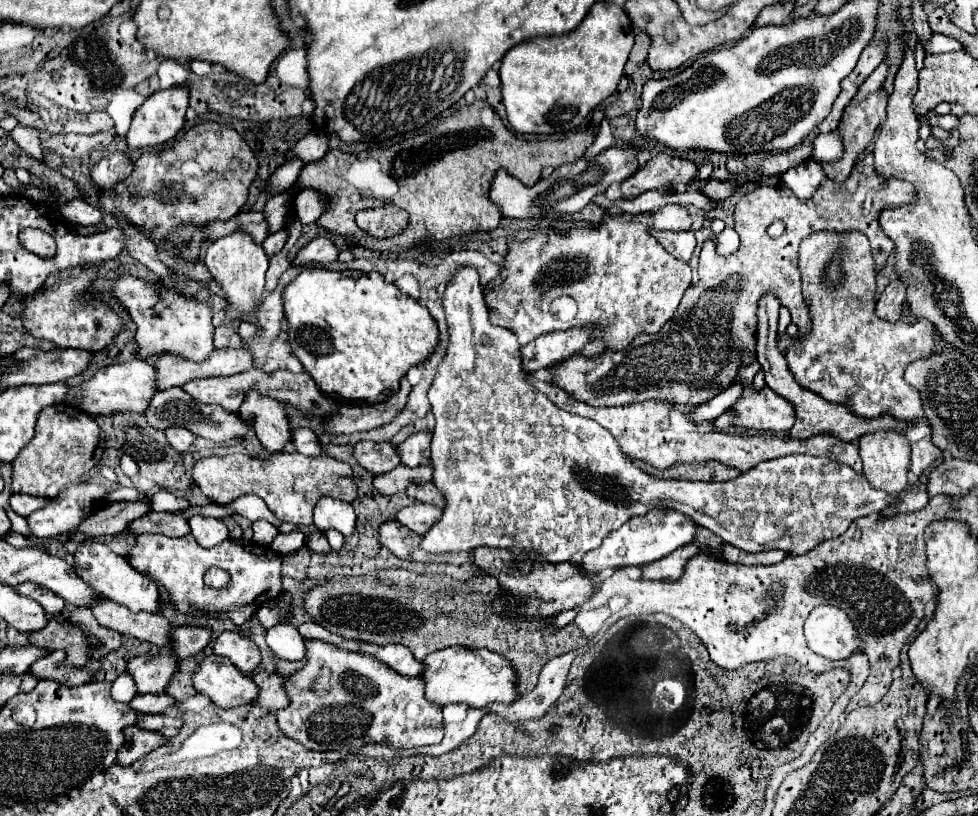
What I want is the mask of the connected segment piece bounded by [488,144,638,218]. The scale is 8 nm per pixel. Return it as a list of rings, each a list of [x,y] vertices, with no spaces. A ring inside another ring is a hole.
[[[624,144],[620,148],[610,146],[604,152],[600,152],[592,162],[586,158],[580,158],[572,164],[564,164],[554,168],[554,172],[548,178],[538,180],[532,188],[520,184],[516,178],[508,176],[504,170],[500,170],[492,182],[490,188],[490,200],[498,204],[508,218],[534,218],[540,214],[574,214],[582,210],[596,194],[602,194],[612,182],[622,182],[632,172],[638,170],[638,150],[632,148],[632,144]]]

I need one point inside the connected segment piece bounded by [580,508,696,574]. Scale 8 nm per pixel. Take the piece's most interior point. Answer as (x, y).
(643, 539)

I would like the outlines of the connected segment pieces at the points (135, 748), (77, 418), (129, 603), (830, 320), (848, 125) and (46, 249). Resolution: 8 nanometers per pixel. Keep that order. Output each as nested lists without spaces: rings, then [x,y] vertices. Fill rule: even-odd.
[[[138,726],[126,728],[126,744],[120,748],[118,752],[118,764],[122,766],[130,766],[136,760],[142,760],[146,754],[150,754],[152,750],[156,750],[158,746],[164,746],[168,742],[168,738],[160,732],[152,732],[152,730],[142,730]]]
[[[56,406],[44,408],[44,412],[40,412],[40,416],[38,416],[34,438],[22,448],[22,454],[12,462],[12,468],[14,468],[12,490],[30,494],[30,496],[40,496],[40,498],[56,496],[56,492],[60,492],[60,488],[66,488],[68,484],[78,484],[88,474],[88,470],[94,466],[94,458],[96,458],[96,462],[102,458],[100,444],[102,444],[102,430],[98,428],[94,416],[90,416],[78,408],[68,410],[68,406],[66,406],[66,412],[60,412]]]
[[[96,540],[82,542],[82,544],[78,544],[78,550],[74,554],[74,560],[76,560],[76,574],[90,588],[94,588],[100,596],[126,606],[134,614],[138,614],[138,612],[158,614],[160,612],[160,594],[158,594],[156,582],[150,576],[140,574],[138,570],[134,570],[128,564],[126,558],[114,554],[106,544],[96,542]]]
[[[816,232],[802,240],[800,244],[800,256],[798,256],[798,266],[802,274],[802,296],[808,302],[810,308],[810,318],[812,318],[812,328],[808,334],[796,338],[792,346],[786,348],[786,364],[790,374],[796,378],[796,382],[822,396],[828,402],[844,404],[848,406],[856,416],[862,418],[872,418],[880,416],[880,412],[892,412],[892,416],[900,416],[900,420],[918,420],[924,418],[922,410],[922,400],[918,396],[918,390],[912,388],[910,384],[904,382],[904,370],[910,362],[920,360],[920,358],[930,358],[940,354],[940,344],[938,344],[938,330],[932,326],[928,320],[918,320],[916,324],[906,324],[904,320],[898,322],[886,322],[876,316],[876,282],[874,282],[874,260],[870,254],[870,242],[868,238],[858,232]],[[834,258],[840,258],[840,268],[842,268],[842,280],[838,286],[830,286],[824,282],[826,268]]]
[[[880,86],[880,88],[878,88],[878,92],[870,94],[870,96],[868,96],[868,98],[864,98],[862,102],[852,100],[852,102],[844,108],[844,114],[842,114],[842,118],[840,118],[840,124],[838,124],[838,128],[836,128],[838,136],[842,138],[844,152],[842,152],[842,156],[840,156],[838,160],[820,162],[820,166],[822,166],[824,174],[826,174],[826,178],[834,180],[836,184],[846,182],[846,178],[850,176],[850,172],[852,172],[852,168],[854,168],[854,164],[856,164],[858,156],[860,156],[860,154],[868,148],[868,144],[870,144],[870,140],[872,140],[874,132],[876,132],[876,130],[878,130],[878,126],[882,124],[882,120],[884,120],[884,116],[886,116],[886,104],[888,104],[888,94],[886,94],[886,90]]]
[[[32,228],[24,230],[24,232],[20,234],[20,242],[22,242],[30,252],[38,254],[40,258],[50,258],[50,256],[56,254],[56,244],[54,244],[52,236],[46,234],[46,232],[42,232],[42,230],[32,230]]]

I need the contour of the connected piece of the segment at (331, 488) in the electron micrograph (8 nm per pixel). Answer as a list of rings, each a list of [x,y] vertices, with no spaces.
[[[242,452],[202,458],[192,468],[192,480],[210,498],[210,502],[218,504],[228,504],[244,494],[256,494],[278,520],[294,526],[312,524],[312,512],[320,496],[332,496],[342,502],[352,502],[356,498],[356,482],[350,464],[330,456],[306,458],[298,452],[278,452],[268,458],[250,458]]]

